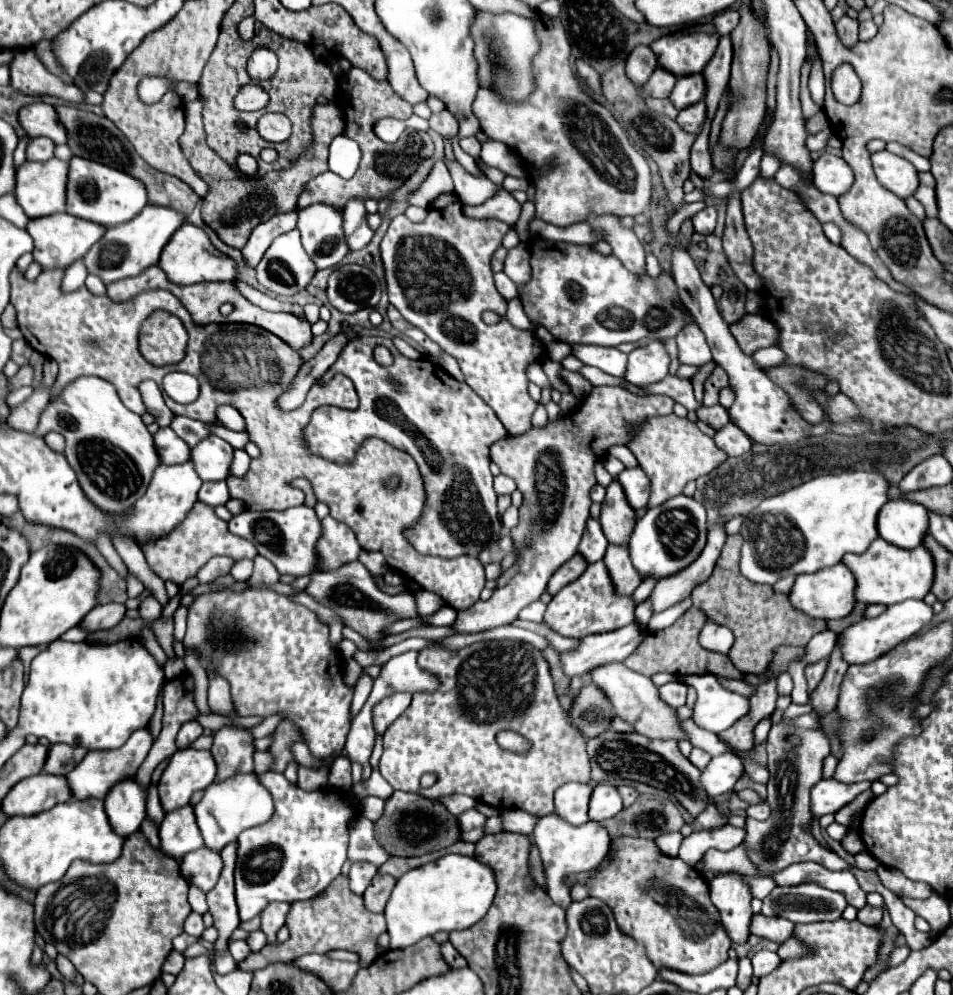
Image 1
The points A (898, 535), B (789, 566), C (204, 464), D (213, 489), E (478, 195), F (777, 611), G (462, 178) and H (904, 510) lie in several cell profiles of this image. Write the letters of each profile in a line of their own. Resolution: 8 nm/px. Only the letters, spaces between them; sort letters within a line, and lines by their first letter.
A H
B
C
D
E G
F

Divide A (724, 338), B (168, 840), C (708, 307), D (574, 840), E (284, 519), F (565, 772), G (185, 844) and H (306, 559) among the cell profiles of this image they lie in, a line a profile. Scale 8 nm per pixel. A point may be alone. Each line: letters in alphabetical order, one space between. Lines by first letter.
A C
B G
D
E H
F

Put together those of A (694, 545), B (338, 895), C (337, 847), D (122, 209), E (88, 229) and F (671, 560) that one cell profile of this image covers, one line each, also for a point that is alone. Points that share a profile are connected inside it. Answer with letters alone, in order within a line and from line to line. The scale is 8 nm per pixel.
A F
B
C
D
E

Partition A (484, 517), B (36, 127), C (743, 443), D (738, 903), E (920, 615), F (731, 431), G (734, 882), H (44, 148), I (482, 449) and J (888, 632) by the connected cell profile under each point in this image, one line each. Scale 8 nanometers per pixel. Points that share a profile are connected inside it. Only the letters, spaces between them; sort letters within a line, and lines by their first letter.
A I
B
C F
D G
E J
H

